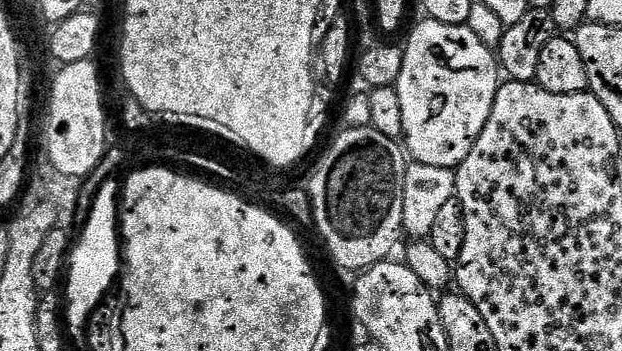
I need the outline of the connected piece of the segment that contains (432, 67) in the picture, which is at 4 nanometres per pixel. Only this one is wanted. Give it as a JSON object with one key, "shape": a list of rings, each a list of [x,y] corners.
{"shape":[[[429,17],[423,20],[411,29],[404,42],[404,69],[400,69],[396,84],[400,113],[404,116],[404,150],[415,163],[457,169],[464,157],[472,153],[472,145],[476,145],[476,137],[484,133],[484,125],[488,125],[500,86],[500,64],[492,48],[484,45],[472,29],[465,25],[444,25],[444,21]]]}

